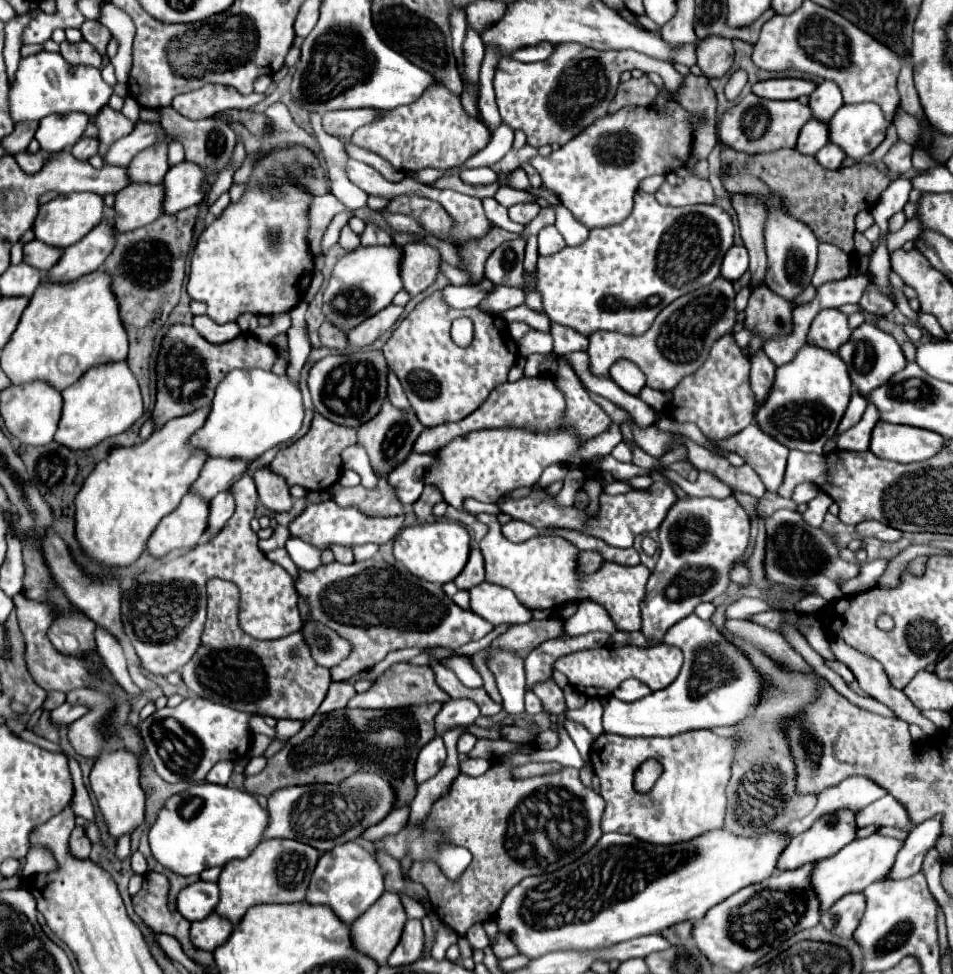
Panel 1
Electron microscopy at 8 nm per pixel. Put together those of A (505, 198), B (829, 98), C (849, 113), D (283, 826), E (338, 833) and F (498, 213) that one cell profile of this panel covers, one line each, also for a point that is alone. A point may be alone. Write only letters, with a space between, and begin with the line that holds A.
A
B
C
D E
F

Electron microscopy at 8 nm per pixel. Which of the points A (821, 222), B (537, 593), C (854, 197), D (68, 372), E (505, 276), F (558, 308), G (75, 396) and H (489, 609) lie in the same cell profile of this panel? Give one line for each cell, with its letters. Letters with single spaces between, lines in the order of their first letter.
A C
B
D
E
F
G
H

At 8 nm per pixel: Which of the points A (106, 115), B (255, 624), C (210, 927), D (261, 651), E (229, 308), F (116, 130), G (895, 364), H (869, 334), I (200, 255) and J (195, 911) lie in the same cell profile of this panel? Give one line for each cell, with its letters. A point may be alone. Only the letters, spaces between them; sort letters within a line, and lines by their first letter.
A F
B
C
D
E I
G H
J

